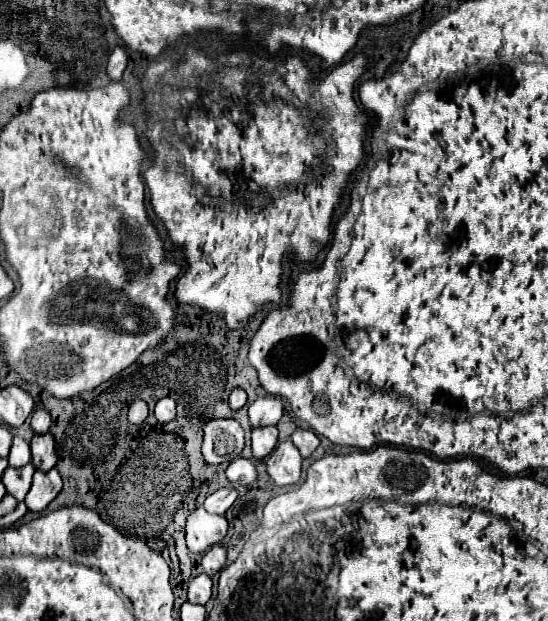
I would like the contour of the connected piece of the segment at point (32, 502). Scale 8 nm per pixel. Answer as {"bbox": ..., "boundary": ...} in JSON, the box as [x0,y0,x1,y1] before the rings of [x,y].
{"bbox":[25,468,63,512],"boundary":[[[57,468],[49,470],[49,472],[35,470],[33,486],[31,486],[29,494],[25,496],[27,508],[31,512],[43,512],[47,508],[47,504],[61,492],[61,488],[63,488],[63,480],[61,480]]]}

